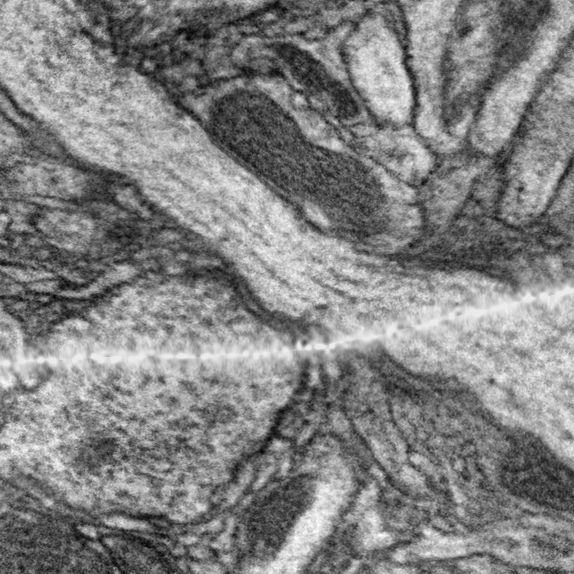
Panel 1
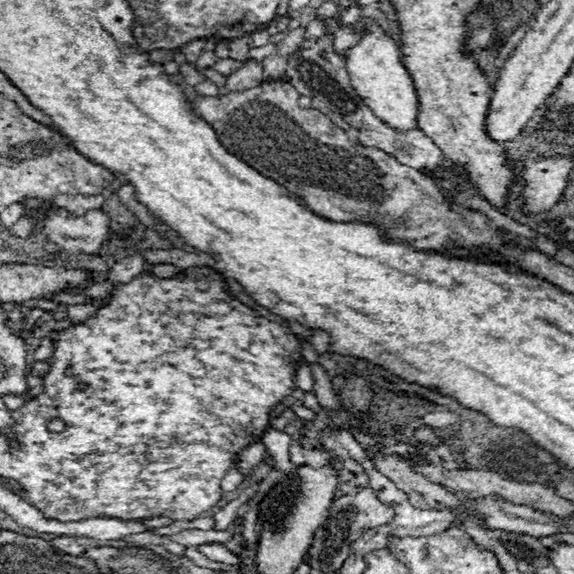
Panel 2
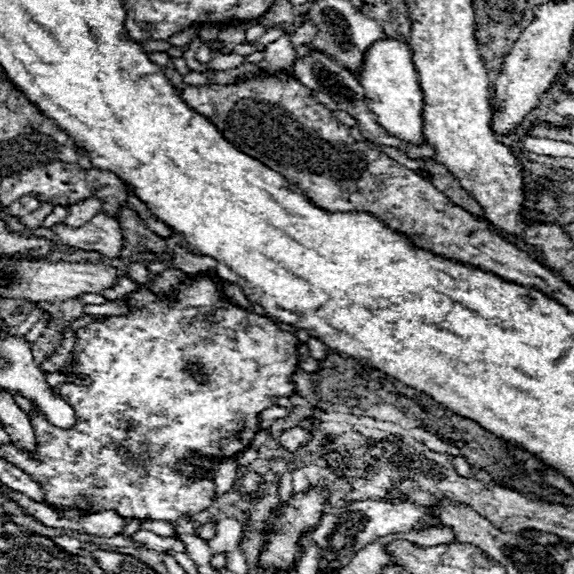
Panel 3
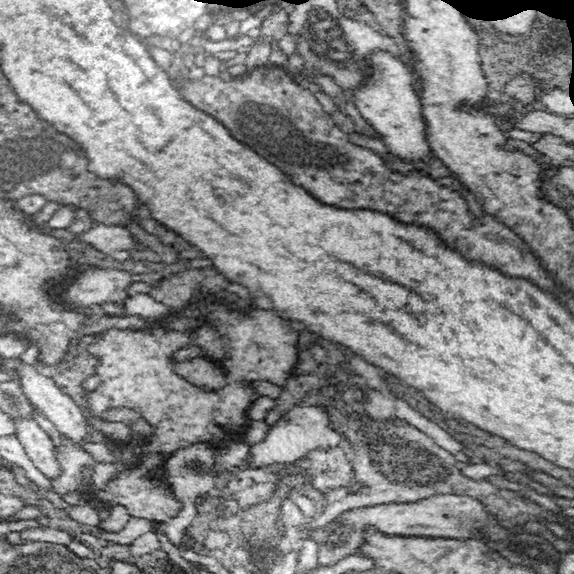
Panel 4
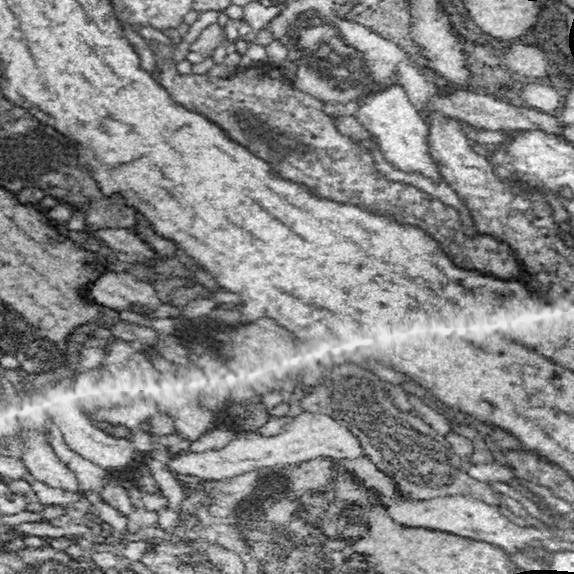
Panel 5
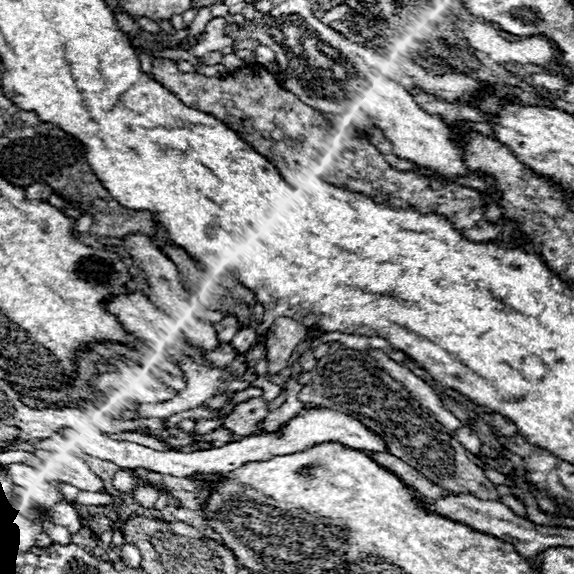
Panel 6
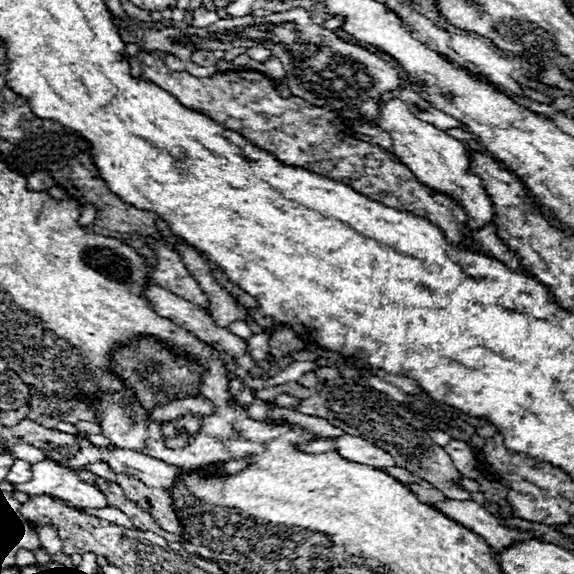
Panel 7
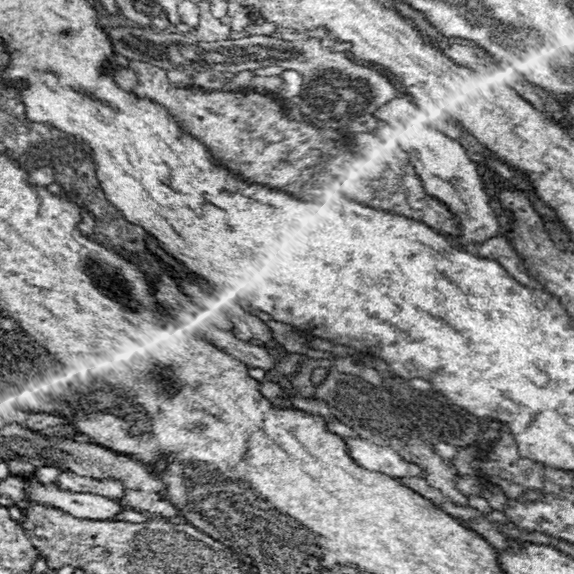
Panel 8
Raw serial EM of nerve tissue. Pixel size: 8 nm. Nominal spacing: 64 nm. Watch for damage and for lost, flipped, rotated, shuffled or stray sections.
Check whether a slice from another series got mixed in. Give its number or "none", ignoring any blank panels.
none

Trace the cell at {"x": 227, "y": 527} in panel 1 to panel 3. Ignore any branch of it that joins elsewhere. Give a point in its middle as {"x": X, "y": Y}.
{"x": 150, "y": 541}

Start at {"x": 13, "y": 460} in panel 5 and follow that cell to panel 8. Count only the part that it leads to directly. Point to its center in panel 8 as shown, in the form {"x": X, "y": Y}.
{"x": 14, "y": 487}

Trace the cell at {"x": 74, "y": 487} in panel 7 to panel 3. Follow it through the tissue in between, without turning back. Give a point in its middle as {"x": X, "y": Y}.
{"x": 17, "y": 424}

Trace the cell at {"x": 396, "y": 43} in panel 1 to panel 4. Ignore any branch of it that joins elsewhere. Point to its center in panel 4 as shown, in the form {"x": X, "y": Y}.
{"x": 388, "y": 104}

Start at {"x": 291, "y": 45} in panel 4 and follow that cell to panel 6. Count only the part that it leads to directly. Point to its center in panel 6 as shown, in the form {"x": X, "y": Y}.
{"x": 264, "y": 53}

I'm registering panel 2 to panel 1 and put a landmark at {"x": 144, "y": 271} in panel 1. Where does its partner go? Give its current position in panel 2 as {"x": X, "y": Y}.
{"x": 139, "y": 269}

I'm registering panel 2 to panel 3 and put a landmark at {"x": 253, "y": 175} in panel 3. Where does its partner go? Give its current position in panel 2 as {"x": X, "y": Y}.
{"x": 253, "y": 180}

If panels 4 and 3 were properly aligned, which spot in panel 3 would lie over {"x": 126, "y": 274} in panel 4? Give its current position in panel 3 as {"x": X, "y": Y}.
{"x": 126, "y": 273}

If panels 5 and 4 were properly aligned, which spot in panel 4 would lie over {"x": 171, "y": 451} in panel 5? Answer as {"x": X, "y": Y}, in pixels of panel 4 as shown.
{"x": 165, "y": 453}

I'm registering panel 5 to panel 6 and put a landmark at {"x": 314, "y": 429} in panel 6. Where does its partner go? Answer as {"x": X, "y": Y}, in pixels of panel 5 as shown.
{"x": 316, "y": 440}

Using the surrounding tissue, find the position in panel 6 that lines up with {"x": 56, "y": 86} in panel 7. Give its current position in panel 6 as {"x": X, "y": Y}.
{"x": 55, "y": 94}

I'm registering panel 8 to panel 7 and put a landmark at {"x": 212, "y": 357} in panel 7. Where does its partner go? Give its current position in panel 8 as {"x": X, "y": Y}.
{"x": 232, "y": 364}

